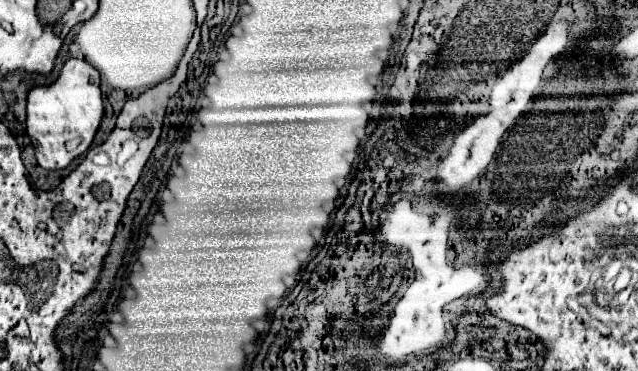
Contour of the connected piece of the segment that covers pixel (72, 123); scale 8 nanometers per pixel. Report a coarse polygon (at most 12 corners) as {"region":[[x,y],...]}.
{"region":[[69,59],[27,95],[37,163],[67,167],[101,117],[99,71]]}

